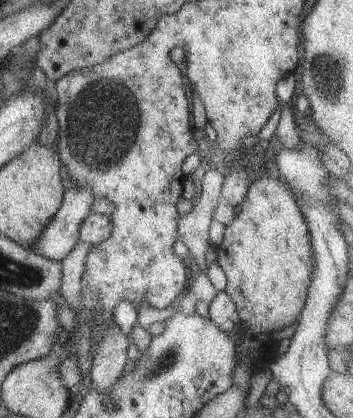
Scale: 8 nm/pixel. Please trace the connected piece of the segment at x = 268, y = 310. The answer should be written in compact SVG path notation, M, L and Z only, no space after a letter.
M273 170L249 184L240 204L240 212L224 227L223 238L219 244L213 247L213 250L217 255L216 262L226 276L224 291L233 301L235 312L240 320L236 326L236 333L229 333L228 335L235 343L236 354L237 352L248 353L244 360L241 359L237 364L235 364L234 356L234 369L231 371L230 381L233 387L247 392L249 378L254 368L267 366L274 359L274 355L267 354L275 349L277 340L273 339L273 334L293 323L301 312L305 304L304 300L307 296L307 287L312 277L314 262L310 236L302 212L293 198L292 192Z

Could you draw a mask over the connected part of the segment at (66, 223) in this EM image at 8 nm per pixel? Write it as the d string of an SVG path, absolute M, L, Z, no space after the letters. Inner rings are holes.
M85 182L68 188L62 194L62 203L57 212L29 249L54 261L65 258L76 244L82 220L91 214L90 208L95 199Z

